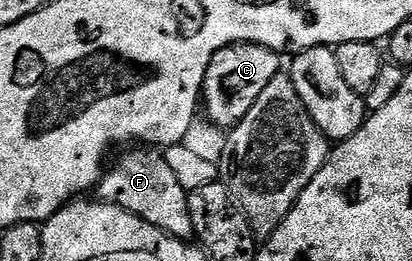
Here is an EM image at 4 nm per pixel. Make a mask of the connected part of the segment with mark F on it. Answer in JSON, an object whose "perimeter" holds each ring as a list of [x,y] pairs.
{"perimeter":[[[156,149],[125,151],[128,152],[101,175],[98,184],[99,202],[118,205],[176,239],[191,240],[196,230],[190,221],[189,188],[178,179],[174,169],[170,167],[170,161]]]}

